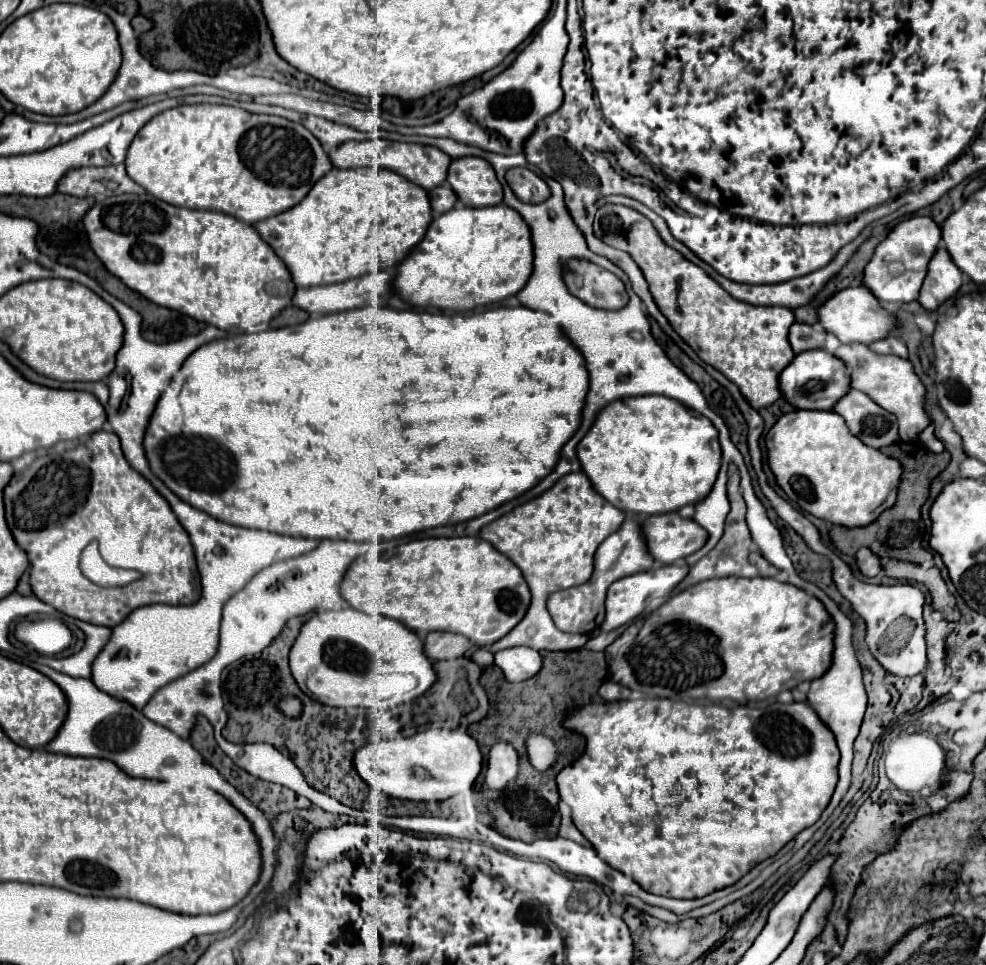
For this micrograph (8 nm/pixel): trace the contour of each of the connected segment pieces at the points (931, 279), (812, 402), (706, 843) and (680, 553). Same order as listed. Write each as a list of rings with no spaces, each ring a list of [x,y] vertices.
[[[939,247],[929,263],[929,271],[921,289],[923,299],[919,295],[919,303],[923,305],[923,309],[935,311],[949,297],[953,297],[959,287],[961,287],[961,271],[953,265],[947,249]]]
[[[811,349],[795,355],[795,359],[783,369],[781,391],[797,409],[829,411],[839,399],[843,399],[851,391],[851,377],[845,367],[845,361],[825,349]]]
[[[639,699],[639,701],[615,701],[615,703],[599,703],[585,705],[571,713],[565,719],[565,727],[579,731],[587,739],[585,753],[571,765],[563,767],[557,775],[559,795],[571,807],[571,817],[575,827],[583,833],[587,841],[591,841],[597,855],[639,883],[645,891],[663,897],[675,899],[699,899],[717,889],[733,885],[747,871],[751,871],[757,863],[773,857],[785,843],[789,843],[797,833],[805,827],[811,827],[831,801],[833,789],[837,785],[837,765],[839,765],[839,749],[829,727],[819,719],[815,709],[807,703],[771,703],[765,709],[737,705],[735,709],[727,709],[721,705],[687,705],[671,699]]]
[[[679,513],[653,515],[647,517],[643,525],[649,553],[653,553],[655,561],[665,565],[689,557],[707,541],[705,529],[693,519],[683,519]]]

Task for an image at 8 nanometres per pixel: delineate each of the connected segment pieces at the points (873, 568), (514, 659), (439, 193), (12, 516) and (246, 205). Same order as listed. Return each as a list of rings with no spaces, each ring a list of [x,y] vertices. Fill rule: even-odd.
[[[859,549],[857,551],[857,565],[859,565],[859,571],[867,577],[875,577],[883,571],[883,565],[881,565],[881,559],[879,555],[875,555],[871,549]]]
[[[511,647],[495,653],[495,665],[507,681],[525,681],[541,669],[541,657],[529,647]]]
[[[441,185],[441,187],[429,191],[429,199],[431,199],[433,215],[439,217],[439,215],[443,215],[443,213],[453,209],[453,205],[457,201],[457,195],[455,195],[455,191],[449,185]]]
[[[109,429],[93,433],[85,445],[79,445],[73,451],[37,457],[27,471],[17,473],[5,487],[5,505],[9,529],[17,545],[29,553],[33,593],[69,617],[113,629],[137,607],[153,603],[193,605],[201,597],[189,533],[179,523],[165,497],[161,497],[157,489],[131,467],[121,451],[119,437]],[[93,539],[99,541],[101,557],[105,557],[111,567],[141,571],[141,581],[127,585],[125,589],[101,589],[85,579],[79,571],[79,555]]]
[[[179,105],[153,117],[129,145],[125,159],[129,177],[151,195],[175,207],[227,213],[255,225],[295,207],[311,187],[333,169],[317,137],[301,123],[275,115],[255,115],[227,105]]]

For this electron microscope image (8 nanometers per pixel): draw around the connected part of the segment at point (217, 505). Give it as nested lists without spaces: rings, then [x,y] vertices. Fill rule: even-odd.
[[[361,307],[361,309],[351,309],[345,313],[331,313],[331,315],[321,315],[321,317],[311,317],[305,323],[293,325],[293,327],[281,327],[281,329],[271,329],[271,331],[263,331],[263,333],[253,333],[253,335],[239,335],[233,339],[217,339],[211,341],[203,347],[199,347],[193,355],[187,357],[187,361],[183,363],[183,367],[179,369],[179,373],[173,377],[173,381],[169,383],[169,387],[165,389],[165,393],[161,395],[157,409],[151,417],[147,435],[145,435],[145,451],[149,457],[149,465],[153,469],[153,473],[157,477],[161,477],[161,481],[173,491],[177,493],[183,501],[187,501],[189,505],[209,513],[211,517],[225,521],[225,523],[233,523],[239,527],[253,527],[253,529],[263,529],[263,531],[273,531],[279,535],[291,535],[291,537],[309,537],[309,539],[347,539],[347,541],[389,541],[389,539],[397,539],[403,535],[411,535],[417,533],[421,529],[431,529],[431,527],[439,527],[439,525],[453,525],[453,523],[461,523],[461,521],[469,521],[473,517],[479,517],[481,513],[487,513],[515,497],[519,497],[521,493],[529,491],[531,487],[535,487],[541,479],[545,479],[553,467],[559,461],[559,453],[563,449],[563,445],[573,437],[573,433],[579,429],[581,425],[581,413],[585,407],[585,397],[587,397],[587,389],[589,389],[589,373],[585,367],[585,357],[581,355],[581,351],[577,351],[577,347],[573,347],[573,341],[565,335],[565,331],[551,323],[551,317],[541,313],[541,311],[533,311],[527,307],[497,307],[493,311],[485,311],[485,313],[477,313],[471,317],[465,315],[445,315],[445,313],[419,313],[415,309],[393,309],[393,307]]]

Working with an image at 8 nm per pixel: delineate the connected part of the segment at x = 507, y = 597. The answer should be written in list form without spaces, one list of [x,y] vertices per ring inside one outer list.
[[[437,537],[403,543],[389,559],[383,561],[381,575],[383,595],[379,601],[379,611],[385,617],[401,621],[417,633],[451,629],[451,633],[467,637],[477,647],[489,647],[505,637],[525,617],[531,605],[531,591],[519,567],[481,537]]]

